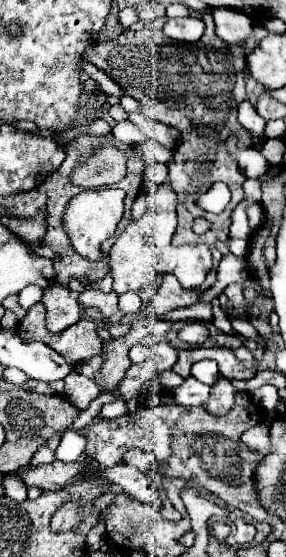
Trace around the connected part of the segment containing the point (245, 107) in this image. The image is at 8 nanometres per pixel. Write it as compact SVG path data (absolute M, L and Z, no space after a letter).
M244 100L238 106L238 120L244 128L248 128L254 134L254 148L258 148L258 144L264 142L264 124L266 124L266 120L258 116L256 108L248 100Z

